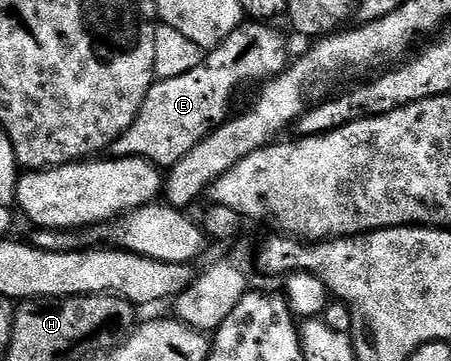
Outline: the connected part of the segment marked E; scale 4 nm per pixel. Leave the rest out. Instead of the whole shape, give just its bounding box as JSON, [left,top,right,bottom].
[109,21,289,169]

